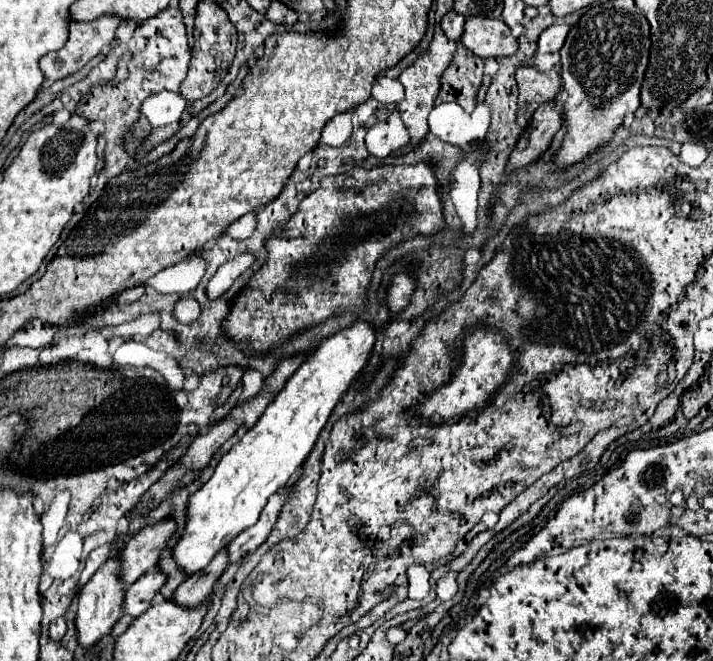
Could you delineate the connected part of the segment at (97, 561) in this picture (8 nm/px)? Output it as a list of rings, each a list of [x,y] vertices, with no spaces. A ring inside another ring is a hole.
[[[110,543],[108,545],[102,545],[102,547],[98,547],[98,549],[94,549],[90,555],[88,555],[88,559],[86,559],[86,565],[84,565],[84,571],[82,571],[82,575],[80,575],[80,583],[78,583],[78,589],[96,573],[96,569],[100,567],[100,565],[104,565],[104,561],[108,559],[108,553],[110,553]]]

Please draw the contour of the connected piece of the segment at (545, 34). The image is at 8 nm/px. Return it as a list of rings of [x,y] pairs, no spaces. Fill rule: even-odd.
[[[552,25],[552,27],[544,29],[540,33],[540,39],[538,39],[538,53],[560,51],[560,47],[564,45],[564,39],[566,39],[568,31],[570,31],[568,25]]]

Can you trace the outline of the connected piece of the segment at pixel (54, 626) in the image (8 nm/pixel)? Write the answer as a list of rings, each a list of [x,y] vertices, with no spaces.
[[[58,617],[56,621],[50,623],[50,641],[60,641],[66,633],[66,619]]]

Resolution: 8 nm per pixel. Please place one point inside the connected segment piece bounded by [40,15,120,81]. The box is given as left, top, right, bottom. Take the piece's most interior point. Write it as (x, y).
(86, 39)

